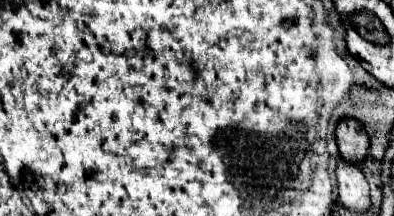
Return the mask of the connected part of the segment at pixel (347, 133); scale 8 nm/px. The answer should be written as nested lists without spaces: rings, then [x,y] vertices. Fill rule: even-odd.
[[[342,120],[336,128],[336,140],[344,160],[350,160],[350,164],[362,164],[362,160],[366,160],[370,140],[364,126],[358,120]]]

